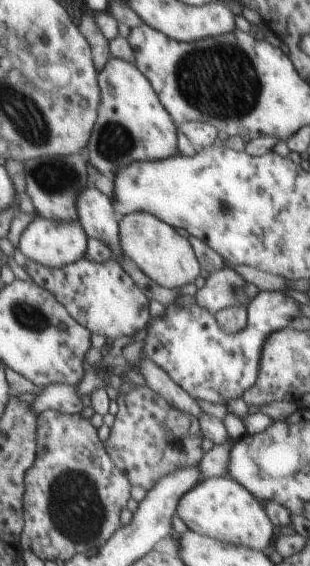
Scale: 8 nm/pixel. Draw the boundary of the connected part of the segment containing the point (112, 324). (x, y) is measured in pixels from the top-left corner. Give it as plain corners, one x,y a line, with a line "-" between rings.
85,256
65,268
50,268
38,261
26,259
26,273
33,282
50,290
67,308
67,311
91,333
99,333
117,344
127,340
137,331
147,328
151,319
147,295
137,287
133,277
121,267
116,257
105,263

